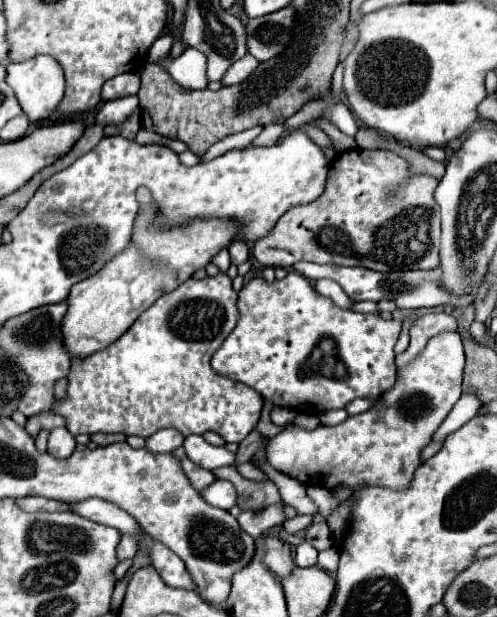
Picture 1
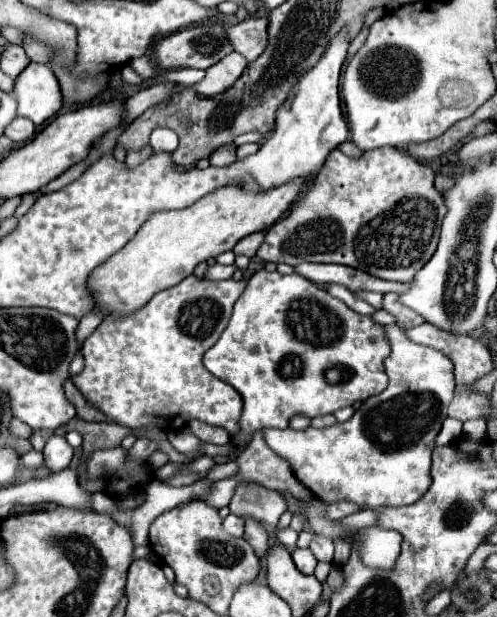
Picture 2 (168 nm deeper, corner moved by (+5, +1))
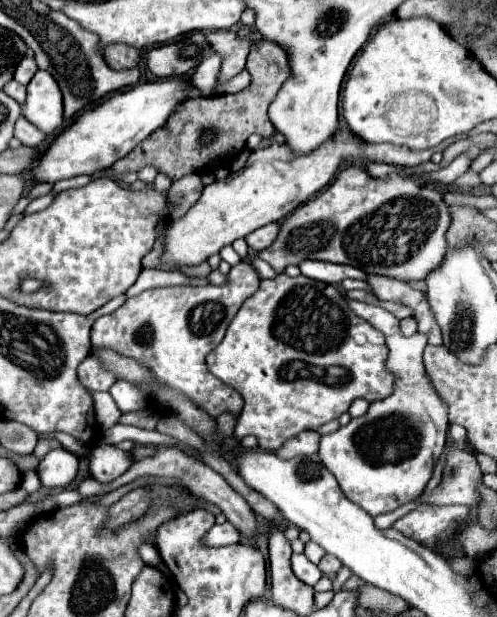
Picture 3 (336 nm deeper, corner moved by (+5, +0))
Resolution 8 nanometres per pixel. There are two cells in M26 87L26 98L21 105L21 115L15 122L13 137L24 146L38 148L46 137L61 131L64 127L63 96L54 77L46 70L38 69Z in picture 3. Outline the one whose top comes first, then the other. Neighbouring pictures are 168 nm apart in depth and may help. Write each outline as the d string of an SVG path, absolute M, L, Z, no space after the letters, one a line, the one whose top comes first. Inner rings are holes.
M38 69L26 87L26 98L21 105L21 115L51 136L64 127L63 96L54 77Z
M20 115L15 122L13 137L16 137L24 146L38 148L46 142L47 134Z

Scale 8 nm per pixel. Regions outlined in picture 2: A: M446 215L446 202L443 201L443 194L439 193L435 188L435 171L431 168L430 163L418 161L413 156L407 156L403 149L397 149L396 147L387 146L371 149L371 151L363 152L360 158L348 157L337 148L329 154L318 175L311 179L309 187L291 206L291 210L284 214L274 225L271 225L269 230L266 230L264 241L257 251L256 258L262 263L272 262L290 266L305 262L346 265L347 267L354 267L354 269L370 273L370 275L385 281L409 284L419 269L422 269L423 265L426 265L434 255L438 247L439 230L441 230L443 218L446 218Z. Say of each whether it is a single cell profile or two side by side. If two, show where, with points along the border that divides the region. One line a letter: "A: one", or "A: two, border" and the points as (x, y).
A: one

